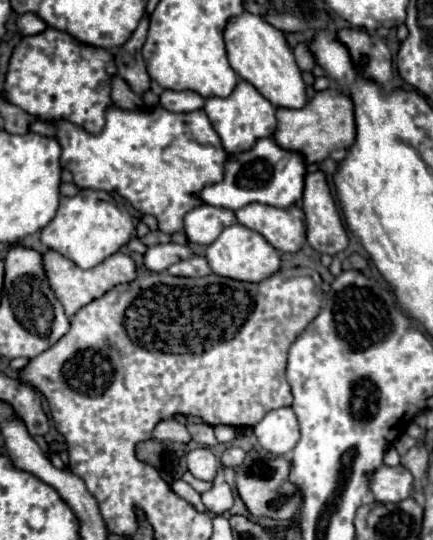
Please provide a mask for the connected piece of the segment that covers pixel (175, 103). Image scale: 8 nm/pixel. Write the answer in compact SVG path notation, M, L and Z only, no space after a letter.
M163 90L161 92L161 106L167 108L169 112L193 112L193 110L201 110L203 104L205 104L205 98L193 90L183 90L183 92Z

